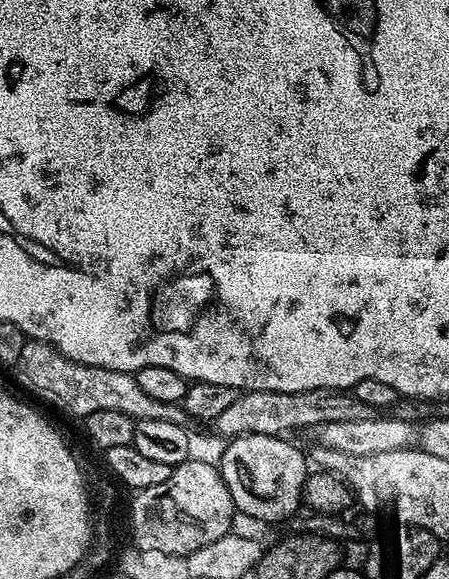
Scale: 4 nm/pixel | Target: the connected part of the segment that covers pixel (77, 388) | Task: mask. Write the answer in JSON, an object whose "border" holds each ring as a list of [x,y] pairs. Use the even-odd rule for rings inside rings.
{"border":[[[27,339],[24,350],[20,350],[17,367],[22,368],[26,384],[46,404],[63,408],[78,418],[84,418],[96,410],[120,410],[136,422],[146,419],[163,419],[180,425],[187,423],[186,411],[179,405],[156,402],[156,398],[144,394],[140,382],[133,374],[120,370],[104,370],[87,364],[77,364],[44,340]]]}

